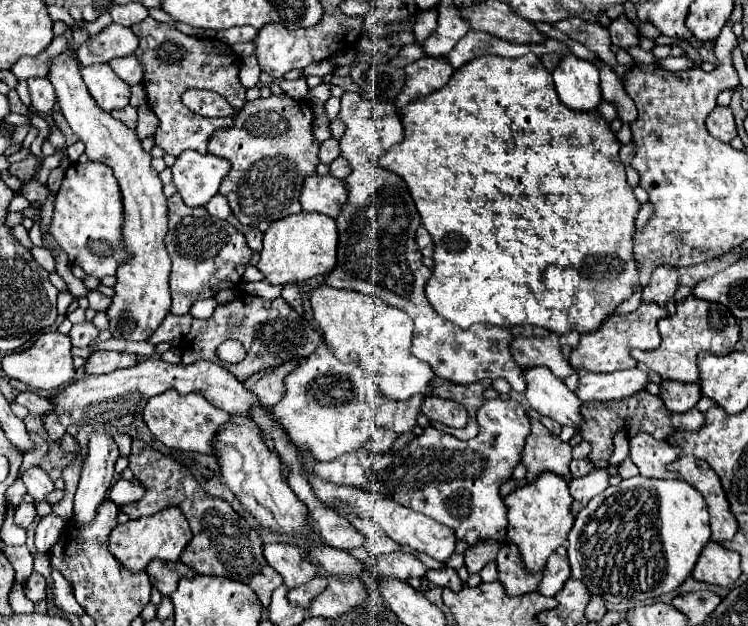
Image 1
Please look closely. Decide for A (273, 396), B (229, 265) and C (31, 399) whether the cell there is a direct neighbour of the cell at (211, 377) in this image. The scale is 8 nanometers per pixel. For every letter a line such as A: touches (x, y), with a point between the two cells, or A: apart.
A: touches (256, 395)
B: apart
C: touches (52, 408)

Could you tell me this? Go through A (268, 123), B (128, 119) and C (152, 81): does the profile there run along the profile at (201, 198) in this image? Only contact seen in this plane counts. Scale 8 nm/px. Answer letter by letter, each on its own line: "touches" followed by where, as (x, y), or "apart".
A: touches (228, 170)
B: apart
C: touches (191, 149)

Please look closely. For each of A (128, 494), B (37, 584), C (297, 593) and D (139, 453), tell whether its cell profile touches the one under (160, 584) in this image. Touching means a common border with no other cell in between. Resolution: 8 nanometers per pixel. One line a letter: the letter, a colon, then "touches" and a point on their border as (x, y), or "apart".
A: apart
B: apart
C: apart
D: touches (188, 566)

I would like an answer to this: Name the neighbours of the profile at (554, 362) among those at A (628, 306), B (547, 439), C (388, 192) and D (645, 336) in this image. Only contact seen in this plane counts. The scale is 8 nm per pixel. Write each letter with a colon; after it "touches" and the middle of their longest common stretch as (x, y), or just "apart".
A: apart
B: apart
C: touches (512, 356)
D: touches (569, 363)

